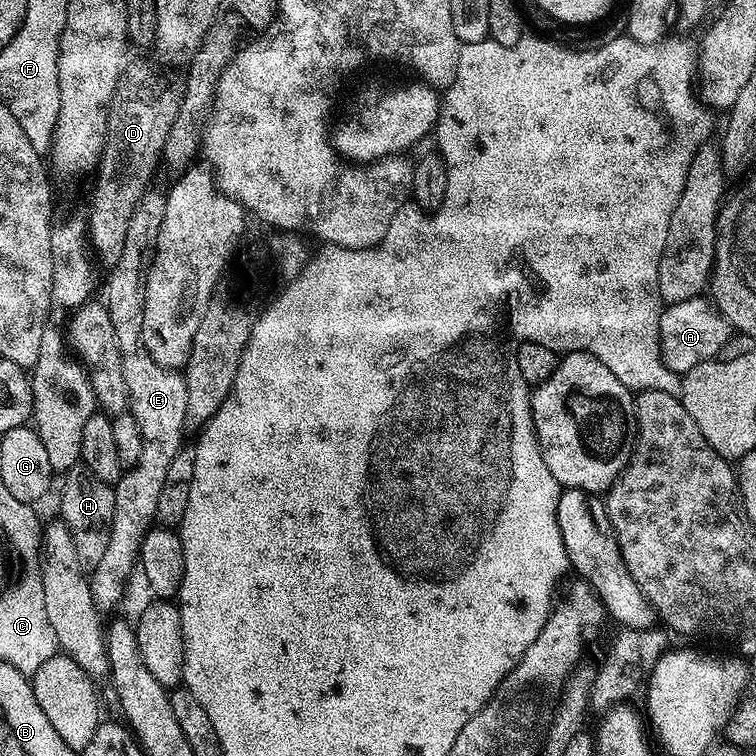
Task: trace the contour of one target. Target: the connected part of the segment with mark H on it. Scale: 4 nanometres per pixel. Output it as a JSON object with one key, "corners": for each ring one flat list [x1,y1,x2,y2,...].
{"corners":[[78,463,63,477,64,489,60,492,60,510,64,524,74,538,74,550,78,550,78,562,86,570,94,569,106,554,110,542,110,530,114,522,116,494,113,485,102,482,85,464]]}

